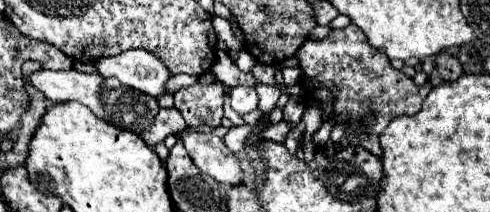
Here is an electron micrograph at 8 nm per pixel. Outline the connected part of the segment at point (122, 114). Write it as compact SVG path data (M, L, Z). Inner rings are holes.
M74 68L72 70L60 70L60 72L38 70L38 72L30 74L30 82L34 88L44 92L52 104L76 100L76 102L88 106L96 116L110 122L112 126L126 128L134 134L142 134L146 128L150 128L158 110L160 110L156 98L152 98L140 90L132 90L132 88L116 82L116 78L102 78L96 74L80 74Z

